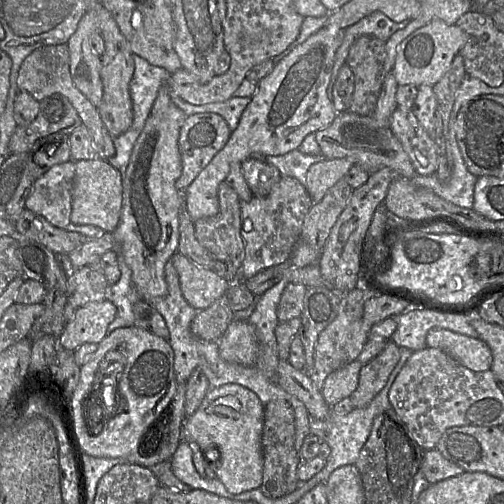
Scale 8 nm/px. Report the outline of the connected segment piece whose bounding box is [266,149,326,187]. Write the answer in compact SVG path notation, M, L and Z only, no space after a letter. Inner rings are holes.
M299 149L284 155L266 157L266 162L275 166L281 176L295 178L304 187L306 187L306 175L310 166L323 160L326 159L322 155L312 156L304 154Z

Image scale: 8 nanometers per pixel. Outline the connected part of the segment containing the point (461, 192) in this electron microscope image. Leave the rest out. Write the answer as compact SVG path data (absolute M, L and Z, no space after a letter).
M455 128L448 130L448 142L453 159L452 175L448 182L441 182L435 174L415 175L411 182L434 192L444 200L459 207L471 209L474 204L474 187L477 176L470 173L465 165L456 140Z

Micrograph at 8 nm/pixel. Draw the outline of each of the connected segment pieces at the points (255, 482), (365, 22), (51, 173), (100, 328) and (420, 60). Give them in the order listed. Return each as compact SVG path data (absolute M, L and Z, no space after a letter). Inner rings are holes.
M238 384L210 388L195 413L183 424L183 439L202 452L212 448L216 457L216 478L231 494L258 489L263 476L262 430L264 405L258 396Z
M375 11L362 18L355 24L343 31L343 38L339 46L332 68L331 79L327 88L327 95L333 101L333 88L341 67L346 63L346 59L353 42L362 35L372 35L384 42L397 31L405 29L411 20L396 23L380 11Z
M75 162L52 166L36 179L25 209L45 218L58 228L66 229L71 223Z
M103 299L87 303L78 308L72 321L66 323L66 326L58 337L58 344L60 348L68 351L75 351L85 343L99 344L108 334L107 329L117 315L117 307L110 300Z
M433 19L415 30L399 46L392 73L398 85L434 86L449 70L454 58L469 40L469 36L456 24L450 25Z

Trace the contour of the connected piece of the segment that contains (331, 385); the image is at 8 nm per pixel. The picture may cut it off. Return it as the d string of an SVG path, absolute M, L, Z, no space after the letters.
M356 359L326 377L321 393L331 407L340 400L350 397L356 390L362 366L363 364Z

